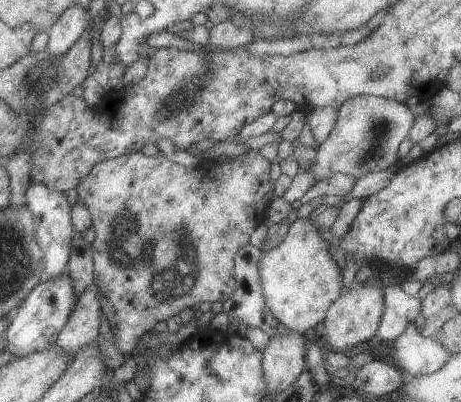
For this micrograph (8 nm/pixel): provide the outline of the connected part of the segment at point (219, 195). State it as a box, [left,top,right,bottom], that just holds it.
[76,151,275,357]

